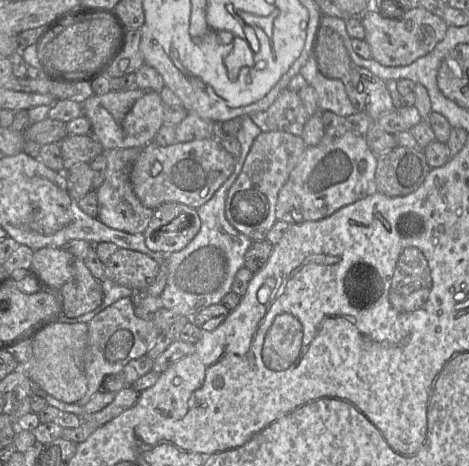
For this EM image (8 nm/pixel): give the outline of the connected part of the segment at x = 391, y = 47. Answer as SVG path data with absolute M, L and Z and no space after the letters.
M417 5L406 11L402 19L388 19L374 10L361 16L365 41L370 46L372 59L383 66L407 66L430 53L446 35L448 24L439 16Z

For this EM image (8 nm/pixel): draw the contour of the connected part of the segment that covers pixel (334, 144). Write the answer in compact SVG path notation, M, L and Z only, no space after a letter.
M335 128L325 131L322 140L315 146L308 146L290 172L288 180L278 194L276 218L292 224L316 221L326 218L340 208L362 198L377 193L375 171L378 156L369 148L365 136L356 135L346 128Z

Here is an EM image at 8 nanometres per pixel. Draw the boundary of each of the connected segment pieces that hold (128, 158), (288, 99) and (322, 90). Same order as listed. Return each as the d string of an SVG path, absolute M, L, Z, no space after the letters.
M131 147L105 150L106 176L102 185L96 190L98 219L110 228L130 234L143 234L154 214L154 210L145 207L135 195L130 181L132 166L139 158L142 149Z
M288 88L280 92L267 110L249 116L263 132L284 131L300 137L309 118L298 93Z
M313 52L300 73L317 93L319 112L332 111L344 117L357 112L349 100L343 82L339 79L326 78L320 73Z

